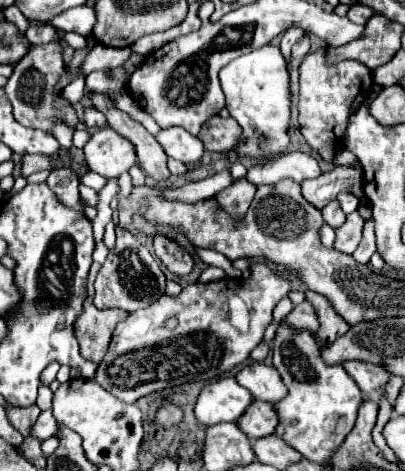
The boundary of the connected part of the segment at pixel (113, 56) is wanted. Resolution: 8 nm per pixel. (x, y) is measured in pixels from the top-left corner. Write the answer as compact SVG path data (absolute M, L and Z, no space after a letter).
M96 45L90 55L86 57L86 61L82 63L82 73L92 73L92 71L100 71L100 69L114 69L124 65L132 55L130 47L113 48L104 47L104 45Z

